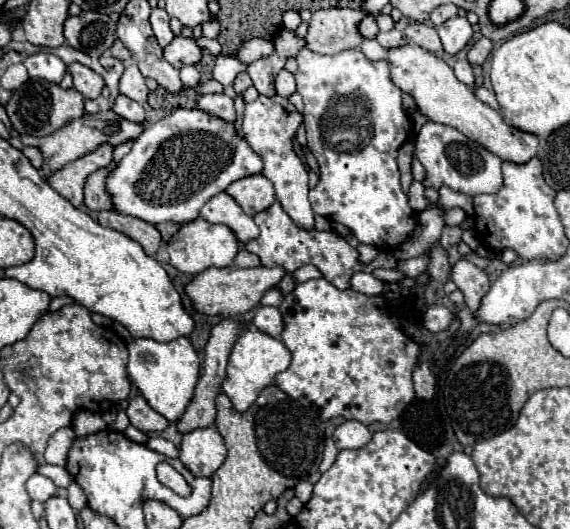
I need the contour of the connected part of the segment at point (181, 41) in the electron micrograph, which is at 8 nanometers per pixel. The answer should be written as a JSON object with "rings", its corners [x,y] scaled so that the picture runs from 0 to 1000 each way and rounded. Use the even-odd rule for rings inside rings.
{"rings":[[[309,68],[291,91],[288,91],[288,110],[305,125],[340,125],[354,110],[354,91],[337,76],[337,72],[319,72]]]}

